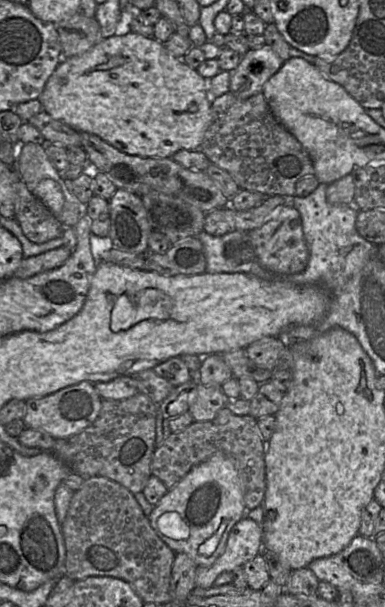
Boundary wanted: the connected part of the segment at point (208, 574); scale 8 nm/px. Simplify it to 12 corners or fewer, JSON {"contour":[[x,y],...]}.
{"contour":[[246,515],[229,533],[222,554],[196,570],[196,587],[261,554],[263,528]]}

